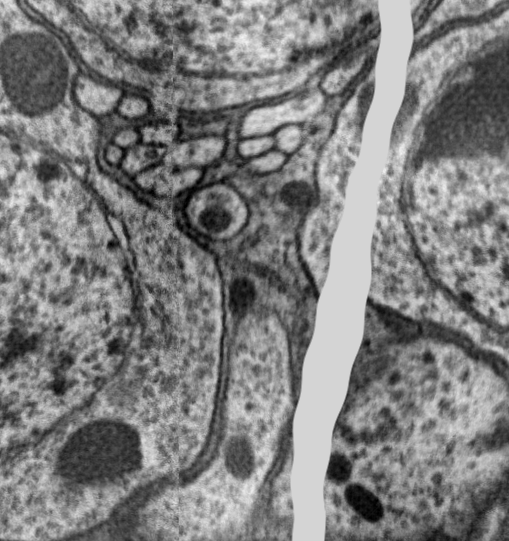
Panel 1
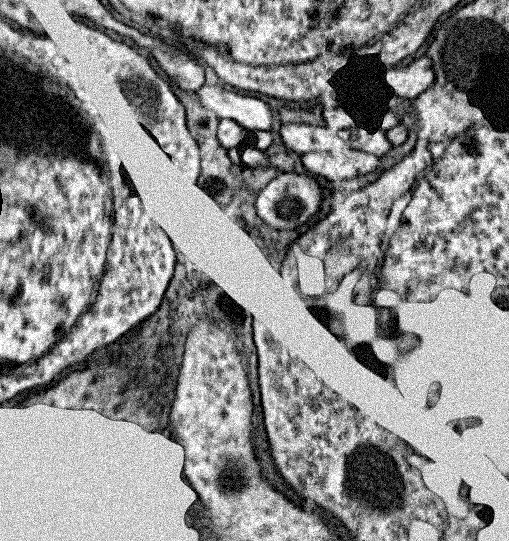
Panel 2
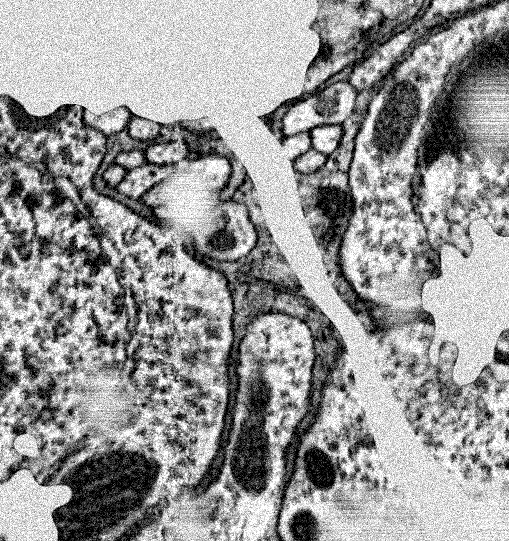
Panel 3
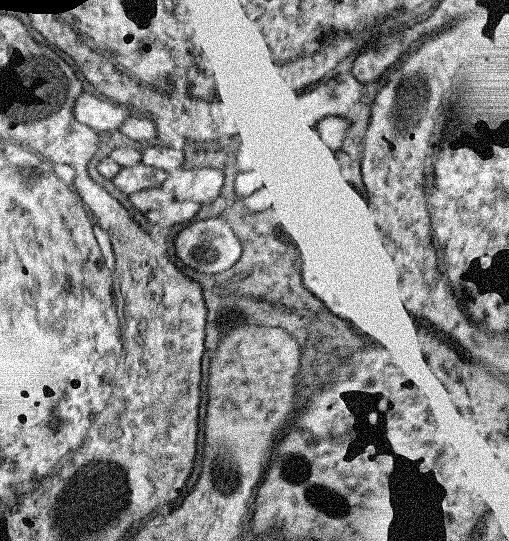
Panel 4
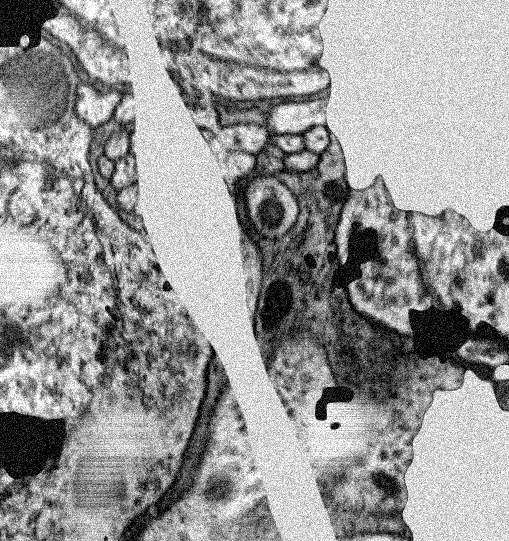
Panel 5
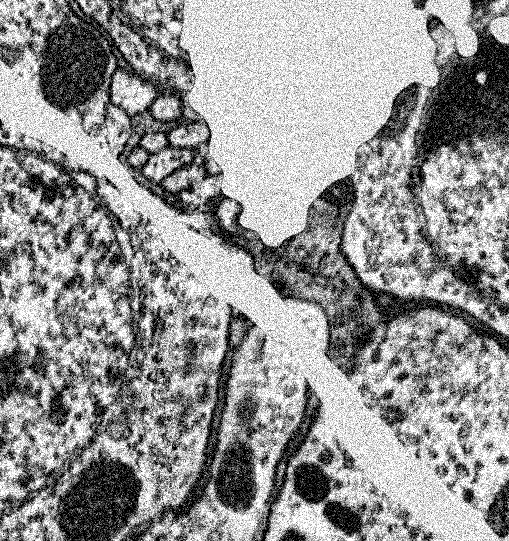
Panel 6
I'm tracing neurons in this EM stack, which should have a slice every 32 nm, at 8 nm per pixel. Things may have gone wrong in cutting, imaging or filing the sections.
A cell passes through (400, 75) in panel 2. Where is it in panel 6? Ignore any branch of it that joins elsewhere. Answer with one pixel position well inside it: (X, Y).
(135, 95)

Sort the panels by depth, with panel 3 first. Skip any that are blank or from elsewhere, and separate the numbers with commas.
3, 6, 4, 1, 2, 5

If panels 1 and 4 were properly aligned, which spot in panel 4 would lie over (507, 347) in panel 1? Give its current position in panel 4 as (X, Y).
(498, 352)

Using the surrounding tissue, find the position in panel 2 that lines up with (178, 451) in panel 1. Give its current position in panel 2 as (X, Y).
(307, 476)

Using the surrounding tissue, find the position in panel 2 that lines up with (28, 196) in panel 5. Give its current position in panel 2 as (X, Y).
(495, 161)

